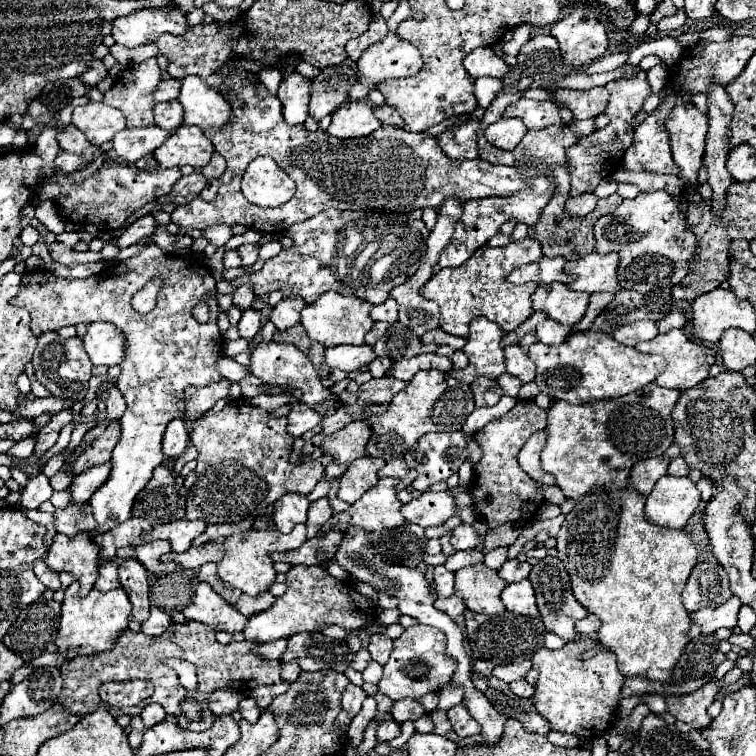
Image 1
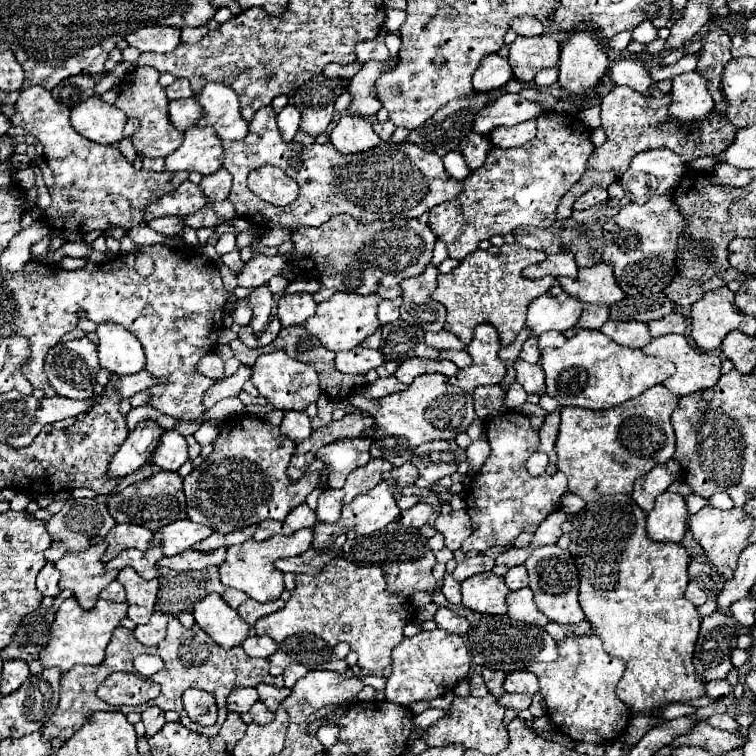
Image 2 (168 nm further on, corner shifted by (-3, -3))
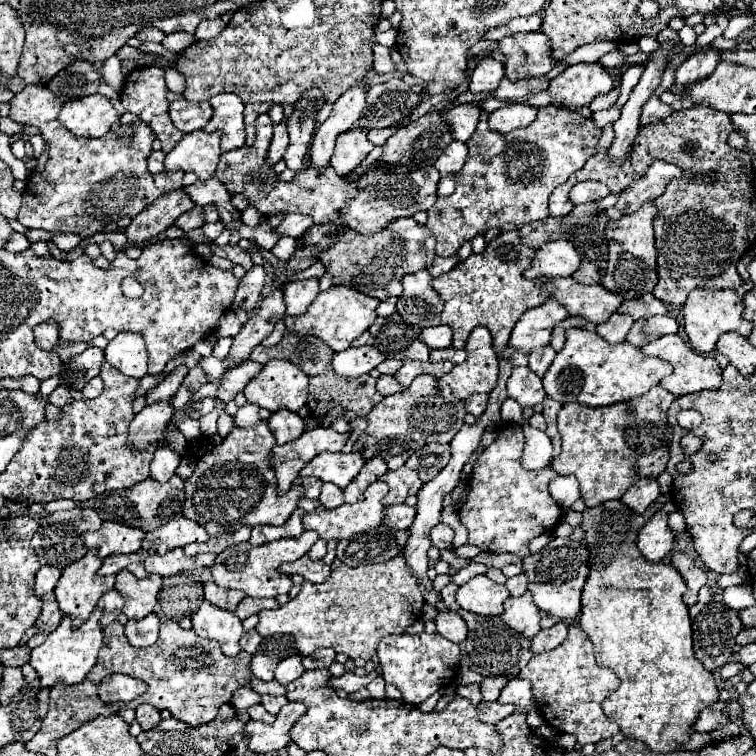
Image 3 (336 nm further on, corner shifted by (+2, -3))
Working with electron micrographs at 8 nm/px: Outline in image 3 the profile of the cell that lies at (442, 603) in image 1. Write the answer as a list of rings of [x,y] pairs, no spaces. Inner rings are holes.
[[[440,611],[440,613],[436,615],[434,623],[436,623],[436,627],[438,627],[438,633],[440,633],[444,639],[448,639],[448,641],[452,641],[452,643],[460,643],[460,641],[466,639],[468,629],[466,629],[464,619],[462,619],[458,613]]]

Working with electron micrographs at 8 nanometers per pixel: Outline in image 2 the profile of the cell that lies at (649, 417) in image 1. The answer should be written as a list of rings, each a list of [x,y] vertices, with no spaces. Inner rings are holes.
[[[655,385],[635,399],[605,411],[581,407],[561,409],[561,431],[557,437],[557,469],[567,475],[569,491],[583,501],[605,495],[631,493],[637,477],[667,463],[675,453],[675,433],[669,421],[679,397],[663,385]]]

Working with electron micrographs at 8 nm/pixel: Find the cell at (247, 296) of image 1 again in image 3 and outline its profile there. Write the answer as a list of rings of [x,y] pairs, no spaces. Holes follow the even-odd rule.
[[[226,311],[226,313],[220,317],[220,321],[218,321],[216,335],[220,335],[220,337],[234,337],[234,335],[240,333],[240,329],[242,329],[242,323],[240,323],[240,319],[236,317],[236,313],[234,313],[234,311]]]

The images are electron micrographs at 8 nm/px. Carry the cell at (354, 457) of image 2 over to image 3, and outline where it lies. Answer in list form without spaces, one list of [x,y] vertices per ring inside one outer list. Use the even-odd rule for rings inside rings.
[[[360,451],[320,453],[302,469],[302,477],[314,475],[320,481],[330,481],[344,489],[358,475],[362,465],[364,465],[364,457]]]

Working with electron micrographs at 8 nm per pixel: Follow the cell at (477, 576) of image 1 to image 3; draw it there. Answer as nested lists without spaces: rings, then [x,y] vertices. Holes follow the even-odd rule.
[[[486,575],[472,577],[456,591],[456,601],[462,609],[478,615],[502,615],[502,603],[510,597],[504,585],[494,583]]]

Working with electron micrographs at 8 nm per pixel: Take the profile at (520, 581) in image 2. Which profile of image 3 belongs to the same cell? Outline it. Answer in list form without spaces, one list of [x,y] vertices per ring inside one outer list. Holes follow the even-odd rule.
[[[520,573],[520,575],[514,575],[514,577],[508,577],[508,581],[506,581],[506,587],[508,587],[508,591],[510,591],[510,595],[514,595],[514,597],[518,597],[518,595],[524,595],[526,591],[528,591],[528,579],[526,579],[526,575],[524,573]]]

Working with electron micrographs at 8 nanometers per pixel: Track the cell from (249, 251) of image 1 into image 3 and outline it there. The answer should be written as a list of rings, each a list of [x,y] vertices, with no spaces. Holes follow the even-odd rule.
[[[286,215],[282,219],[282,223],[276,227],[278,235],[290,235],[294,239],[302,237],[302,233],[306,233],[312,227],[312,219],[306,215]]]

